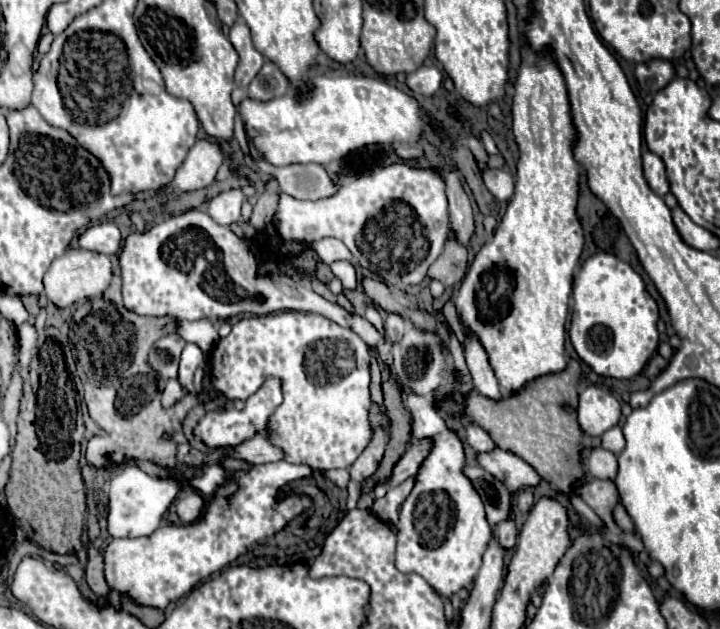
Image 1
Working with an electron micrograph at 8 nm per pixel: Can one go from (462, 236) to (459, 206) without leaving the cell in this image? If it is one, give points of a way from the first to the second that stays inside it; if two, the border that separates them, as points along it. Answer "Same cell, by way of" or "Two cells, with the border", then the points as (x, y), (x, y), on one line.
Same cell, by way of (458, 221)

